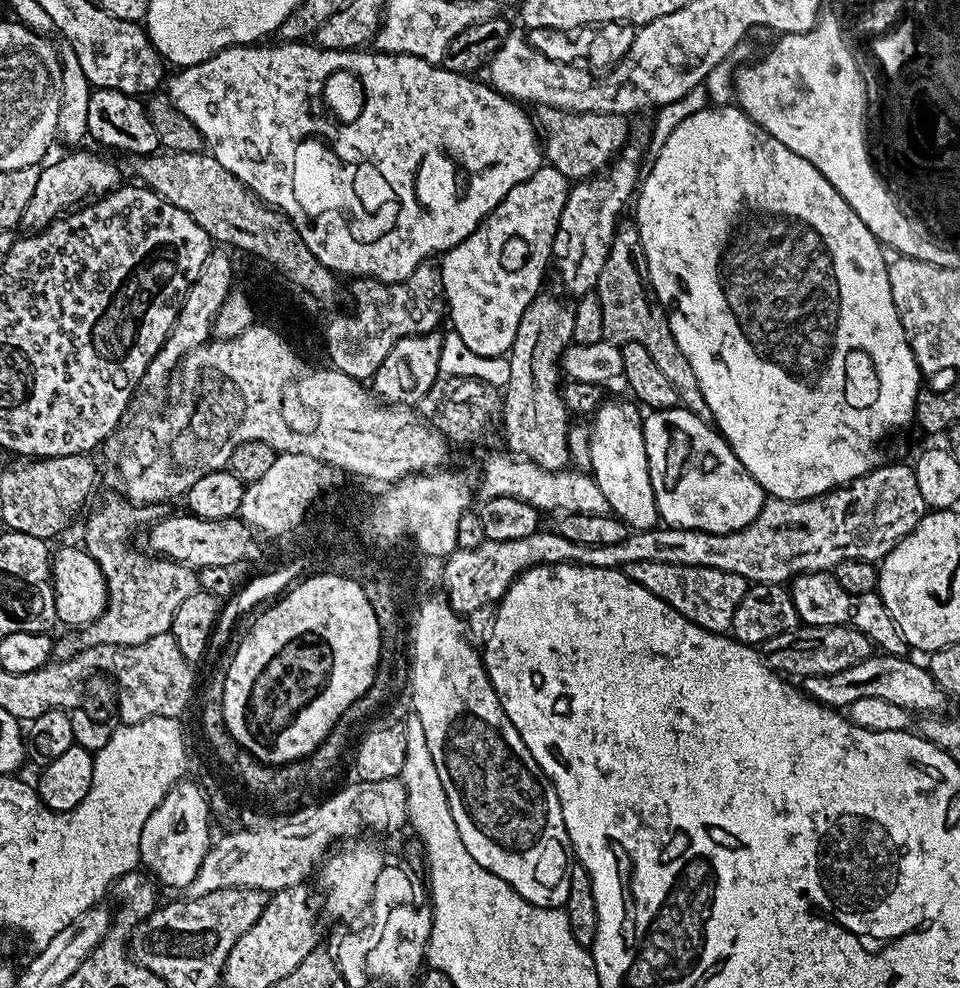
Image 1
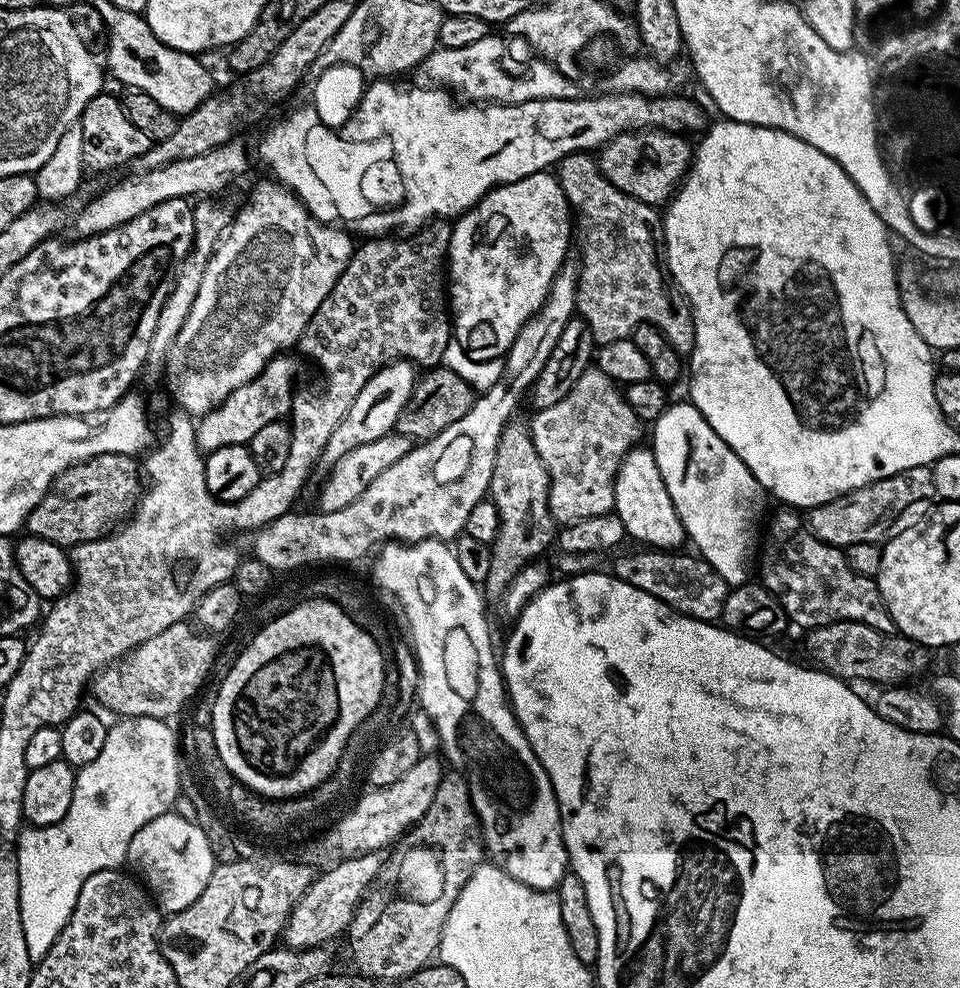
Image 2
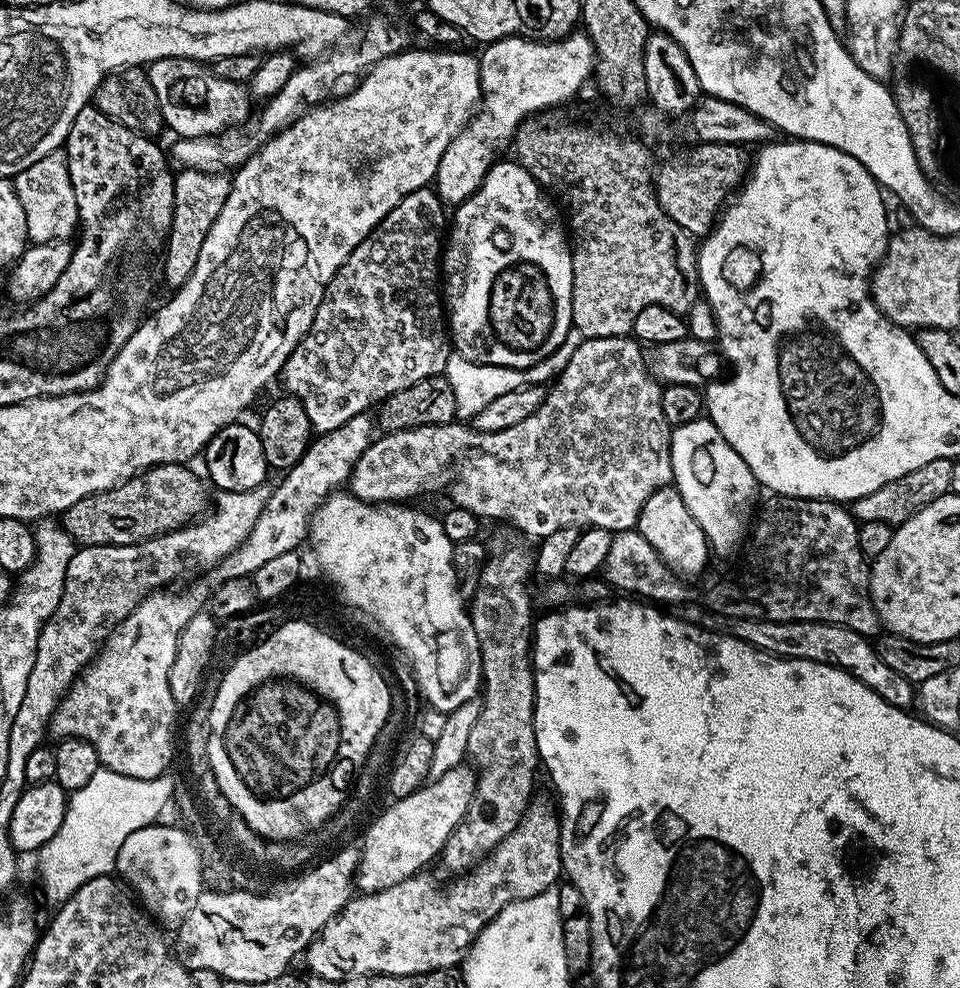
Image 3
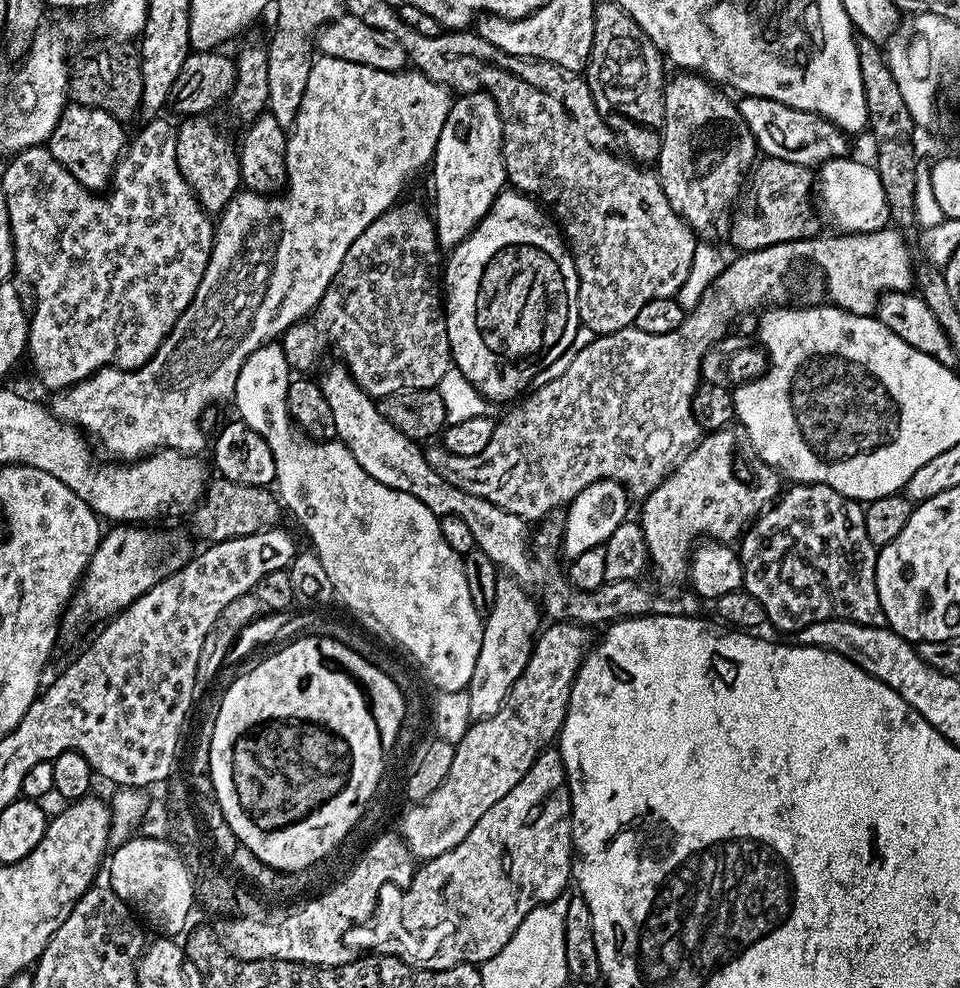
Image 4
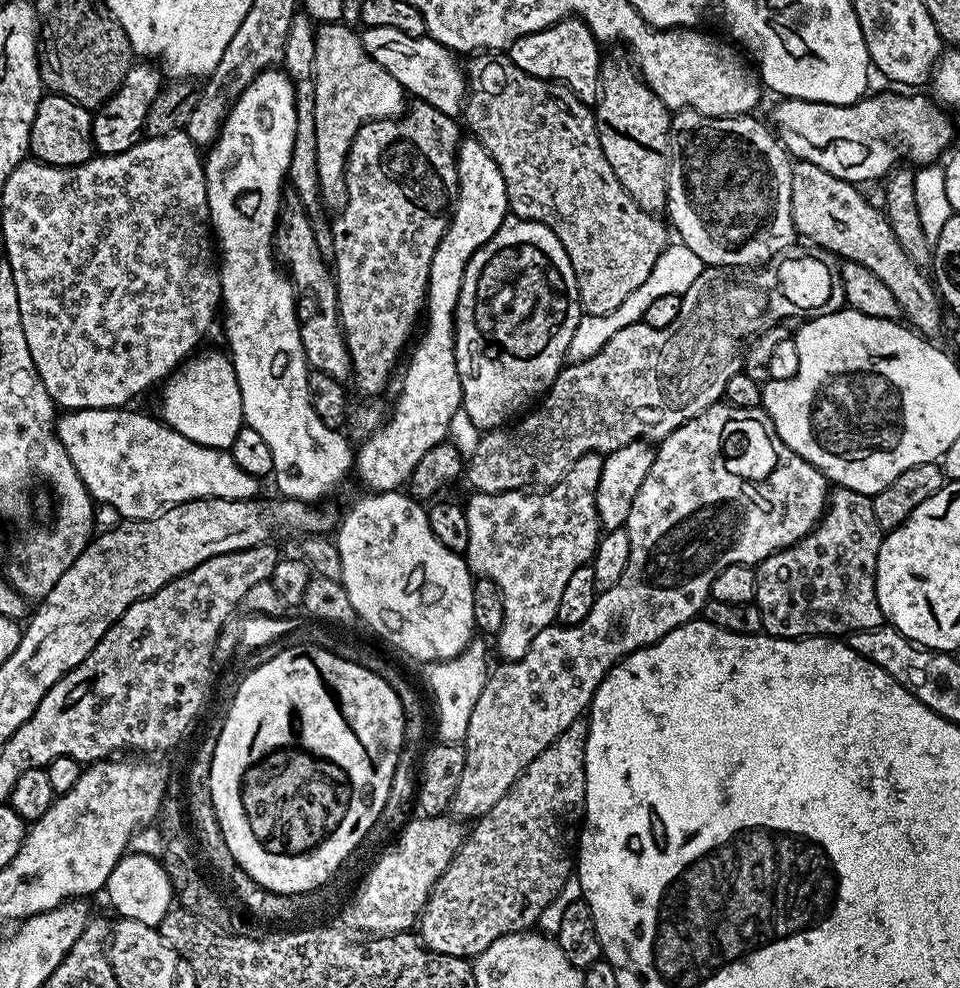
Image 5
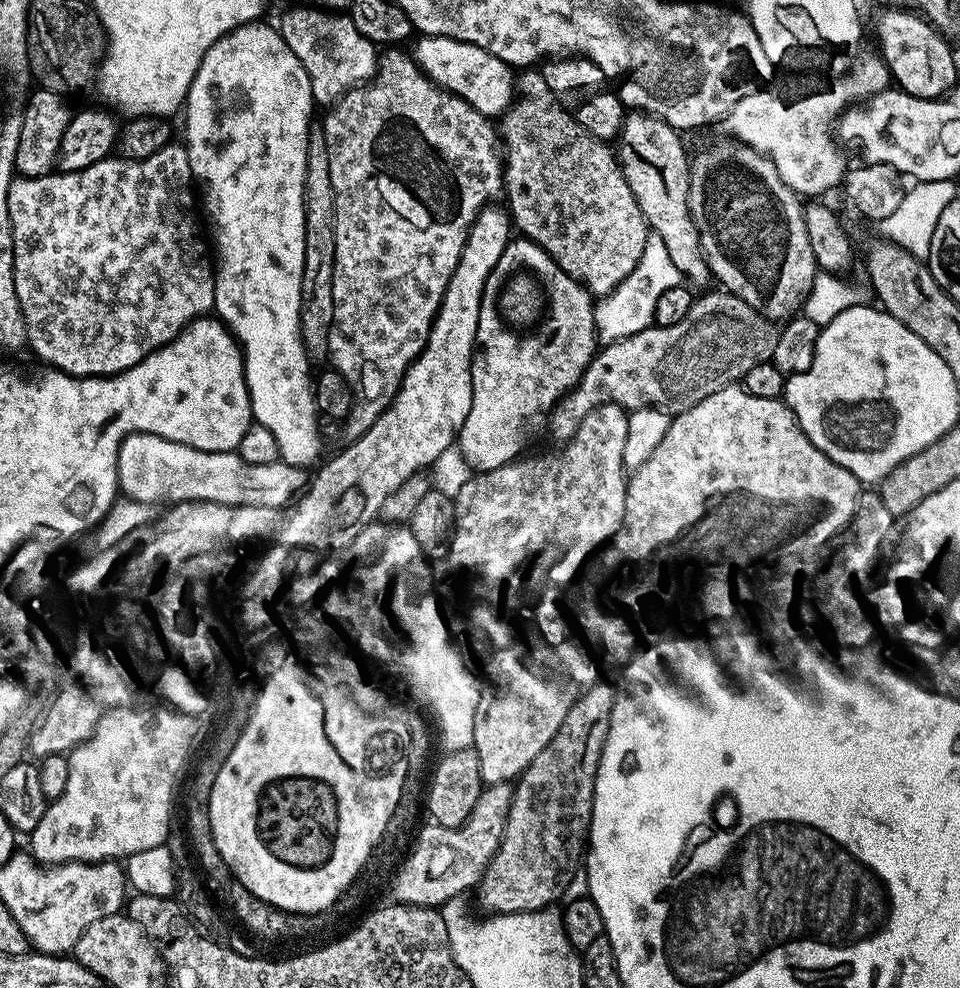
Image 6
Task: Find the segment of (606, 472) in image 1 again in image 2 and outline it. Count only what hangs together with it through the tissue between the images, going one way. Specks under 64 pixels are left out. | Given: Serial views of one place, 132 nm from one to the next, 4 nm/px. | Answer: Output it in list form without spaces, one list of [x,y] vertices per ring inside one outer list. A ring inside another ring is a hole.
[[[637,446],[631,448],[620,463],[616,472],[614,486],[615,513],[622,518],[622,526],[629,537],[641,540],[641,545],[652,550],[676,550],[681,546],[686,529],[682,526],[682,518],[678,518],[678,510],[674,510],[674,502],[670,502],[670,494],[666,490],[666,482],[662,482],[662,474],[656,465],[651,447]]]

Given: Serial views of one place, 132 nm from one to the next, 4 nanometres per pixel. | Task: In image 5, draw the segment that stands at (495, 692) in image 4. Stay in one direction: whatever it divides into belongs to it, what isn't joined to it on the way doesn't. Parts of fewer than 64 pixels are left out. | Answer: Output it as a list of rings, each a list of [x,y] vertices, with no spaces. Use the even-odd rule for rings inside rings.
[[[596,454],[578,458],[568,467],[567,474],[557,484],[536,494],[540,496],[528,496],[532,494],[525,494],[523,491],[471,493],[472,497],[464,508],[466,522],[470,525],[466,559],[472,573],[477,577],[492,580],[498,590],[502,590],[504,625],[494,637],[501,661],[521,660],[532,639],[542,634],[544,628],[553,627],[558,602],[562,599],[562,590],[566,590],[566,582],[570,582],[570,574],[585,567],[595,556],[596,546],[602,535],[596,509],[596,491],[602,478],[603,465],[603,459]]]

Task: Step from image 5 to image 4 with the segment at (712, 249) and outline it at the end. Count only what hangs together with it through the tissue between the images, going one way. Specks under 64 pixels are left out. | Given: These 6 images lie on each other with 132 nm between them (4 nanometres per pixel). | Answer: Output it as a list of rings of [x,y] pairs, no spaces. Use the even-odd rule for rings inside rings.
[[[698,74],[676,75],[680,76],[673,80],[671,77],[664,85],[664,133],[658,161],[660,185],[684,223],[697,237],[712,242],[717,239],[720,227],[723,224],[725,227],[726,213],[741,195],[740,183],[743,180],[745,183],[757,163],[756,139],[750,134],[739,107],[733,101],[731,104],[719,87]]]

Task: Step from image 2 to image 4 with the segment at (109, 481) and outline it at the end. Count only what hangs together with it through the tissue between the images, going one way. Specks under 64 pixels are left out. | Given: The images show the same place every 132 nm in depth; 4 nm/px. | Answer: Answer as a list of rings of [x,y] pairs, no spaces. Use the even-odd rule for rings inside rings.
[[[216,478],[207,485],[200,503],[191,509],[191,535],[201,536],[204,542],[213,544],[246,538],[250,534],[277,527],[281,523],[280,512],[282,513],[282,505],[271,487],[242,486],[238,482]]]

